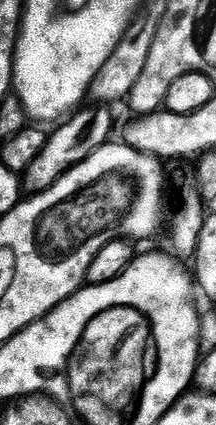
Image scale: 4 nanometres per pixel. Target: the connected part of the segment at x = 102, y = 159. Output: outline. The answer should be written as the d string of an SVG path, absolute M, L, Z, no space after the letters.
M111 142L107 144L105 148L100 148L97 152L91 152L89 156L79 160L70 171L62 173L55 184L51 184L50 187L43 188L37 194L34 194L38 196L32 197L31 200L28 200L28 198L23 199L21 204L18 205L18 208L16 208L16 214L18 214L18 216L24 216L24 218L32 218L32 216L36 216L36 212L40 212L44 206L54 204L56 200L68 196L72 190L76 190L76 188L80 188L80 186L84 186L84 190L86 190L90 184L102 180L102 178L108 176L108 174L110 174L110 178L112 178L112 172L116 172L118 168L120 168L122 174L124 174L124 176L122 176L122 178L124 178L124 180L122 180L122 200L118 200L118 204L122 202L122 238L150 236L157 230L158 223L162 220L162 191L166 188L166 176L162 173L164 164L157 156L149 156L146 152L139 152L137 148L126 142L123 142L123 144Z

